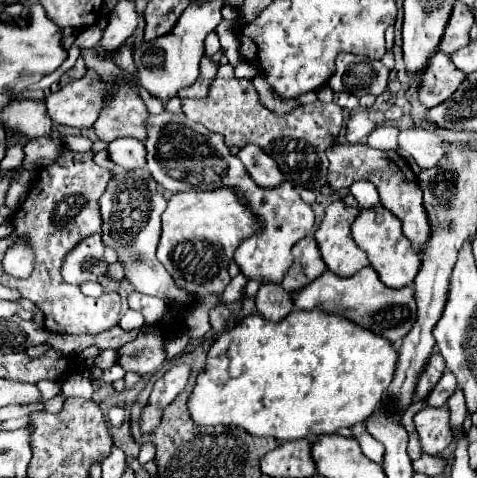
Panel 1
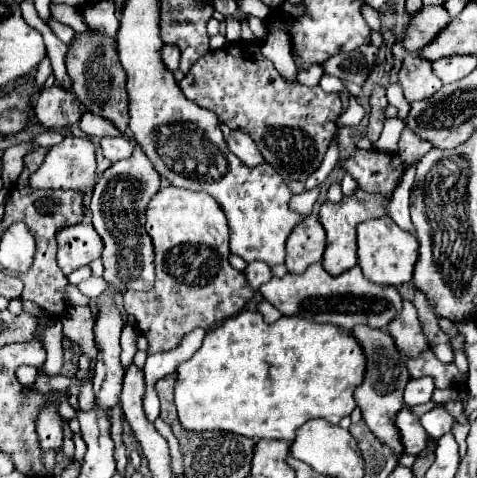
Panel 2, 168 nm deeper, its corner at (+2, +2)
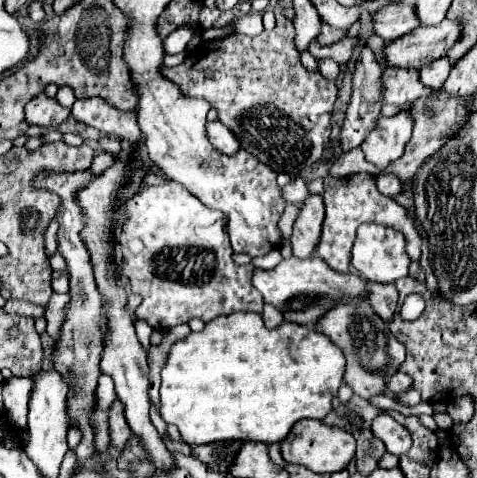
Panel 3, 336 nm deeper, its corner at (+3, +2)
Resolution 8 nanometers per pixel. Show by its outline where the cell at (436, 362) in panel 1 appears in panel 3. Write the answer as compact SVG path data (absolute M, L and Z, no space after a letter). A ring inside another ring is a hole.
M365 281L367 285L367 299L373 305L375 313L383 319L383 321L391 321L393 313L397 309L397 289L395 285L383 285L383 283L375 283L375 281Z

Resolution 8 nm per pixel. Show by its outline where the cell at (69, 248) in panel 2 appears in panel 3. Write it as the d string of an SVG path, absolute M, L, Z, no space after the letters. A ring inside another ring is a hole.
M51 221L43 239L45 239L45 253L53 255L57 251L57 221Z

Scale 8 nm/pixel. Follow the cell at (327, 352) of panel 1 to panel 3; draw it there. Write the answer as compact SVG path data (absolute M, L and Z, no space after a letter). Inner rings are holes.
M231 313L231 315L221 315L215 317L215 321L205 323L205 329L199 333L189 333L185 339L177 341L171 345L165 365L161 369L161 417L165 423L173 423L179 427L181 439L189 445L205 445L213 441L257 441L257 443L281 443L289 429L299 421L299 419L323 419L331 411L331 399L337 395L339 385L343 383L343 373L345 373L345 357L335 347L329 337L323 333L317 333L311 327L295 325L295 323L283 323L275 329L267 329L263 325L263 319L259 313Z

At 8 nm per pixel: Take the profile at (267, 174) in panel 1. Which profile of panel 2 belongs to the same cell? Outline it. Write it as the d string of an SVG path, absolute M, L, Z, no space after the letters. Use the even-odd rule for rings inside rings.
M232 131L232 135L226 139L230 151L244 163L244 165L258 165L264 163L264 157L260 157L260 149L256 149L254 141L242 133L242 131Z

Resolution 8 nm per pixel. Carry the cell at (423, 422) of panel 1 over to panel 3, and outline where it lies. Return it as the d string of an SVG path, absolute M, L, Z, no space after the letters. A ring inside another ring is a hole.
M377 415L371 423L371 431L377 439L385 443L387 453L393 453L397 457L407 453L411 447L409 431L403 425L399 425L395 419L391 419L389 415Z

